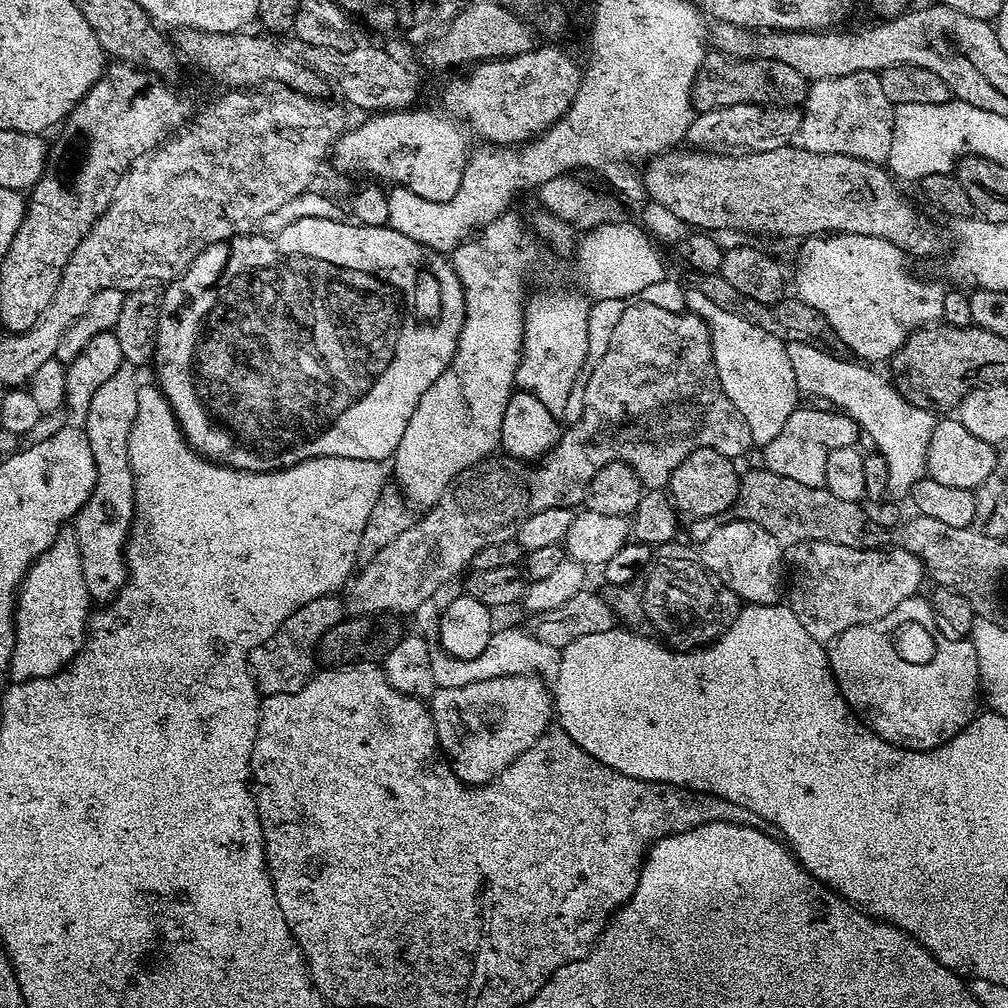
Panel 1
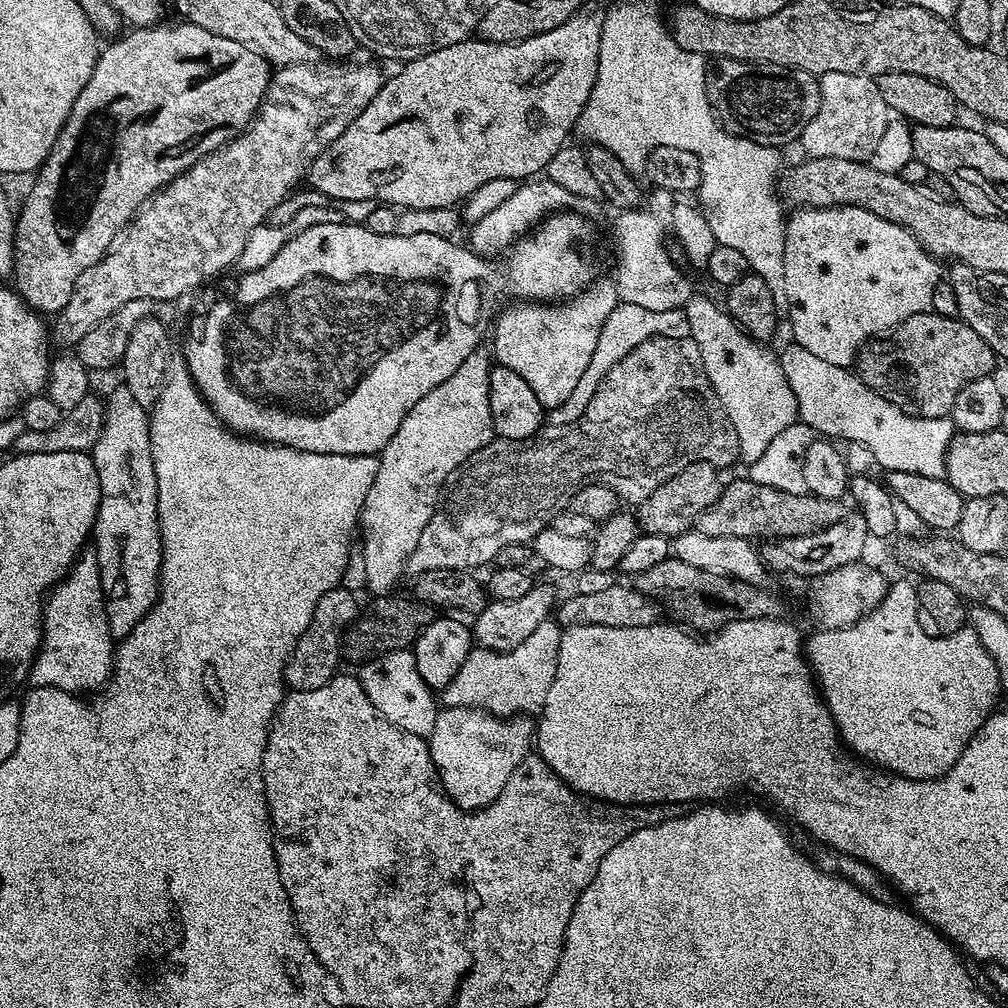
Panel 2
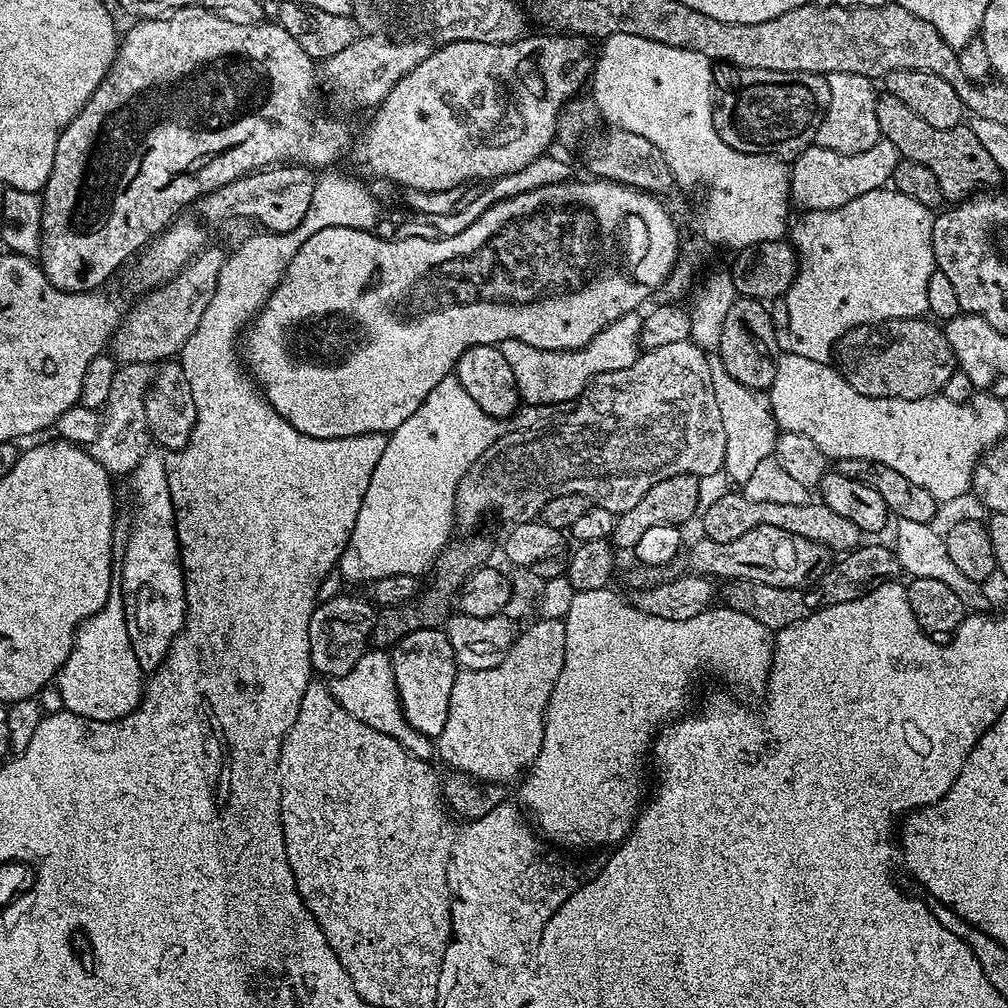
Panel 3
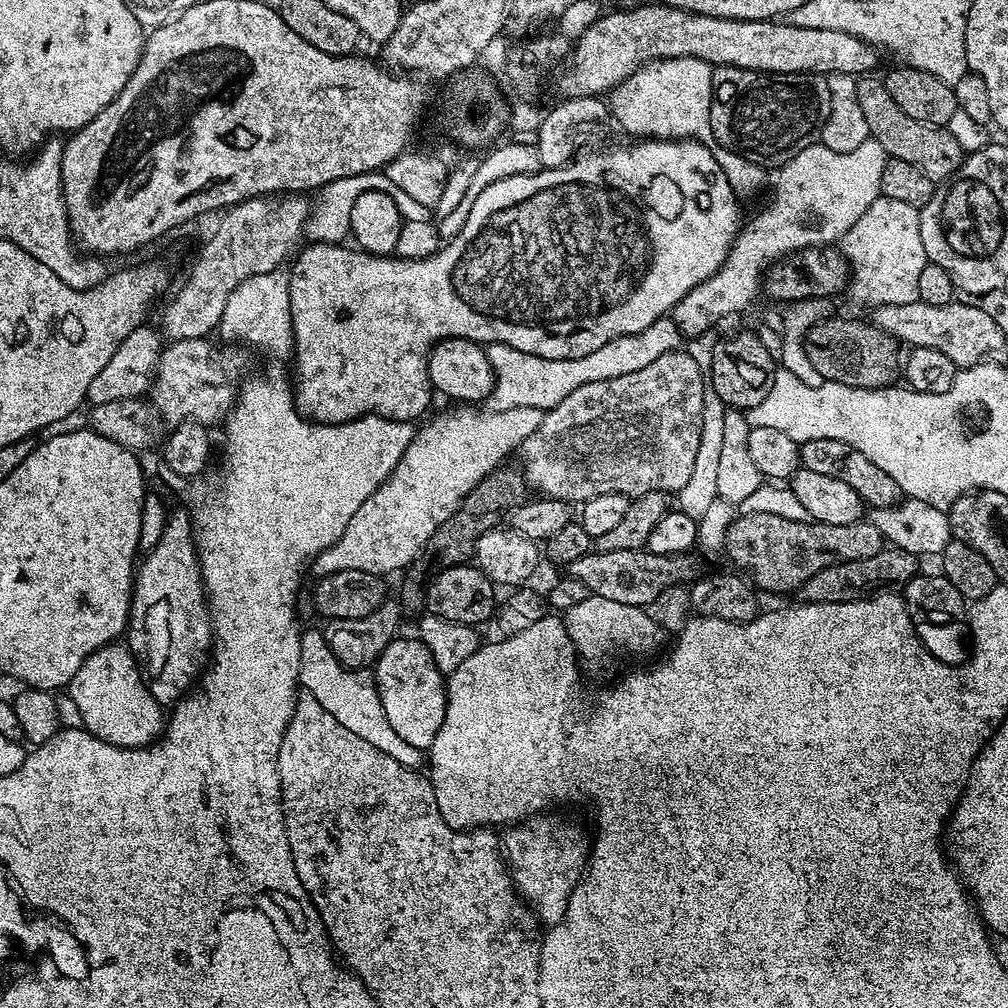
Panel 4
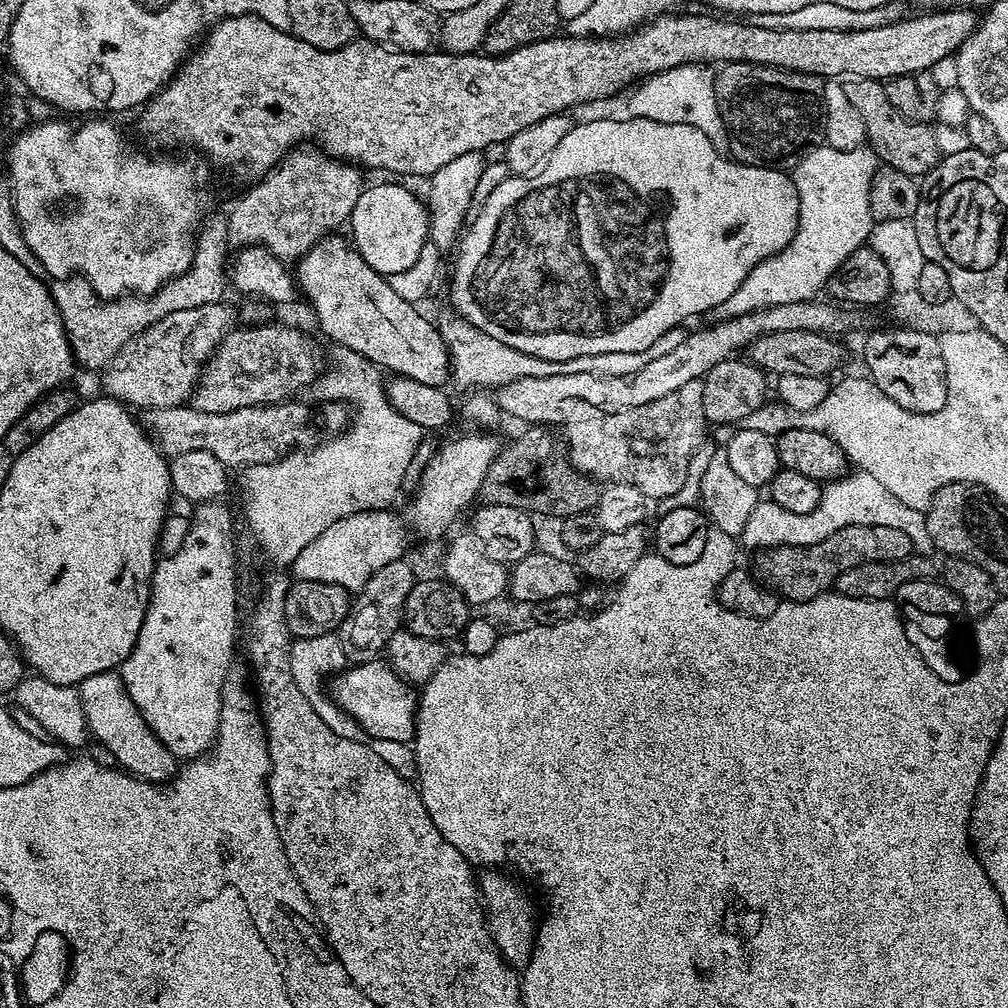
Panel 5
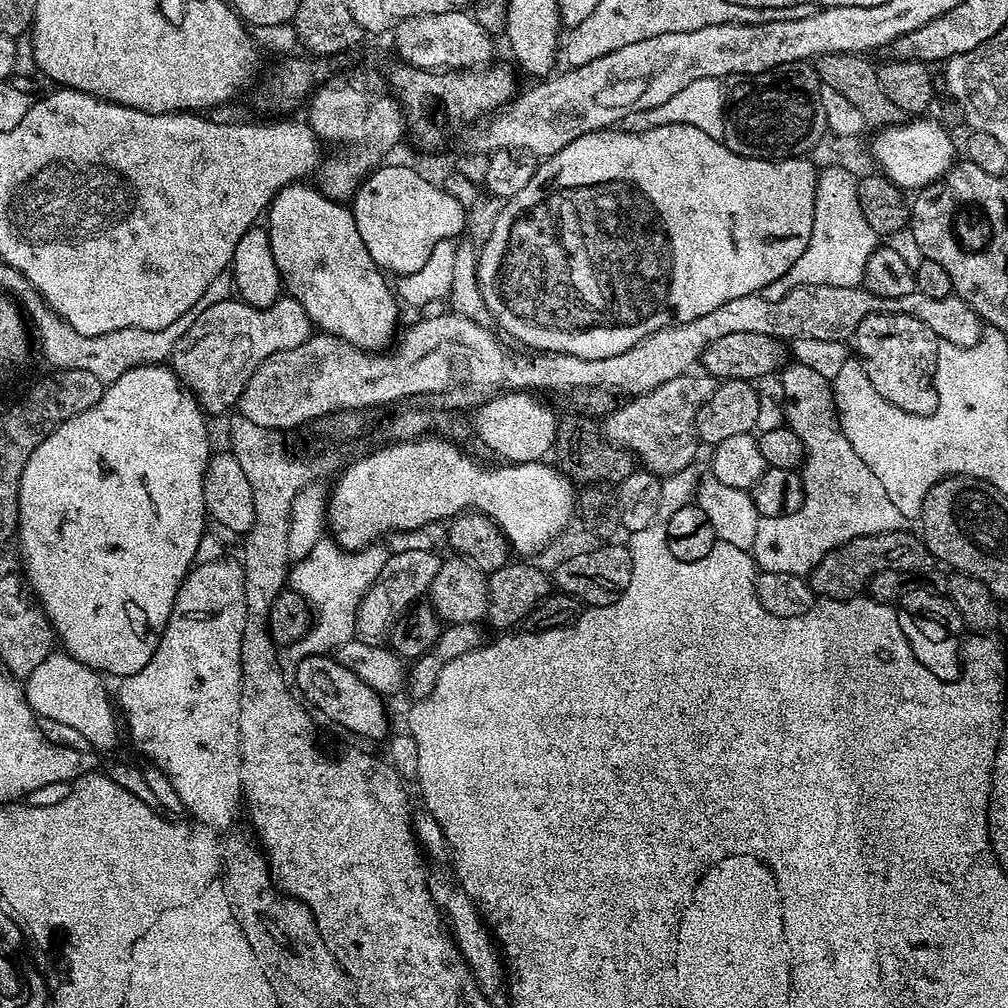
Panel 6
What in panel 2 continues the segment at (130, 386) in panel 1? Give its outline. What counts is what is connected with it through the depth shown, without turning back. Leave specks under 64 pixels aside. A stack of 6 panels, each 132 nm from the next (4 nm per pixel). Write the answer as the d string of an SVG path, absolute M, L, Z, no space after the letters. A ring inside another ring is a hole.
M119 386L112 392L112 397L107 397L106 407L104 410L104 428L100 432L98 442L90 449L90 455L94 466L98 470L98 482L100 483L100 505L98 506L98 514L96 521L92 523L91 543L96 549L96 557L98 558L98 566L100 567L100 577L102 578L102 590L104 591L104 605L106 606L106 618L110 626L110 634L113 641L119 642L130 634L130 630L134 630L134 626L138 626L138 622L142 622L142 618L146 618L146 614L156 604L156 598L160 595L160 567L162 566L162 534L160 533L160 523L158 522L158 482L154 478L154 458L150 454L150 426L148 418L149 409L143 408L134 398L134 394L130 394L130 390L126 386Z

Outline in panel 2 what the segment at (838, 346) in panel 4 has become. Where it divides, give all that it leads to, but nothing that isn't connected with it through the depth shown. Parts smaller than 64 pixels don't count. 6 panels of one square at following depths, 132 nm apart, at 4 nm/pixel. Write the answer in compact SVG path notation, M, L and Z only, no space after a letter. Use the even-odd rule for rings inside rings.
M931 310L914 314L885 335L869 340L860 349L854 368L860 380L874 390L886 402L898 406L906 414L922 418L942 418L948 416L954 406L954 398L962 386L974 382L983 376L992 376L992 367L998 363L998 357L990 347L963 320L942 317Z

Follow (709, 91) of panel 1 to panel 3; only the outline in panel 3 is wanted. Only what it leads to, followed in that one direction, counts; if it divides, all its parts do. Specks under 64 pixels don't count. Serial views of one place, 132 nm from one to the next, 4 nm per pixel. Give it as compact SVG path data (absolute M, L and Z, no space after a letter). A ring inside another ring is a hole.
M721 63L714 72L712 121L714 130L726 146L746 154L770 154L781 158L795 158L813 147L816 131L828 109L830 86L823 75L815 72L775 72L757 68L736 68Z

